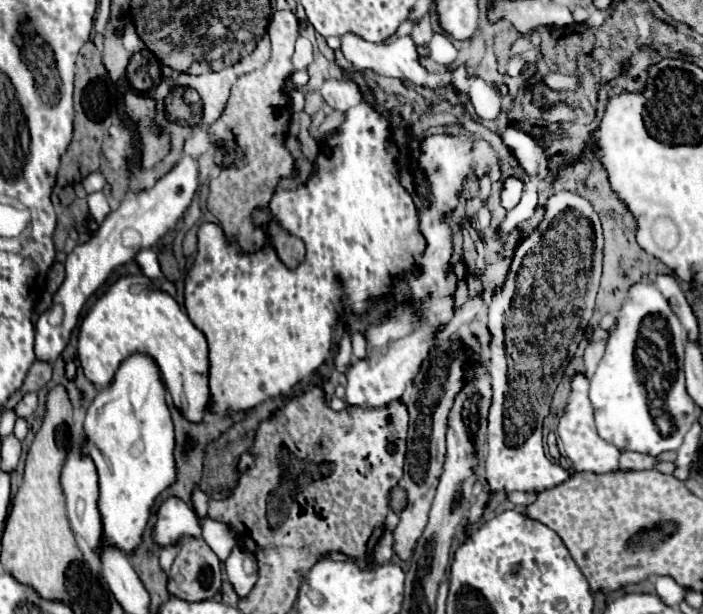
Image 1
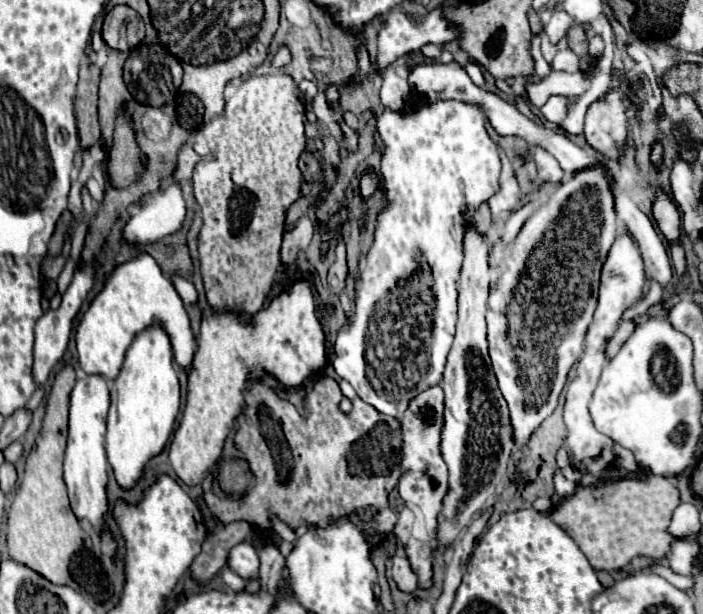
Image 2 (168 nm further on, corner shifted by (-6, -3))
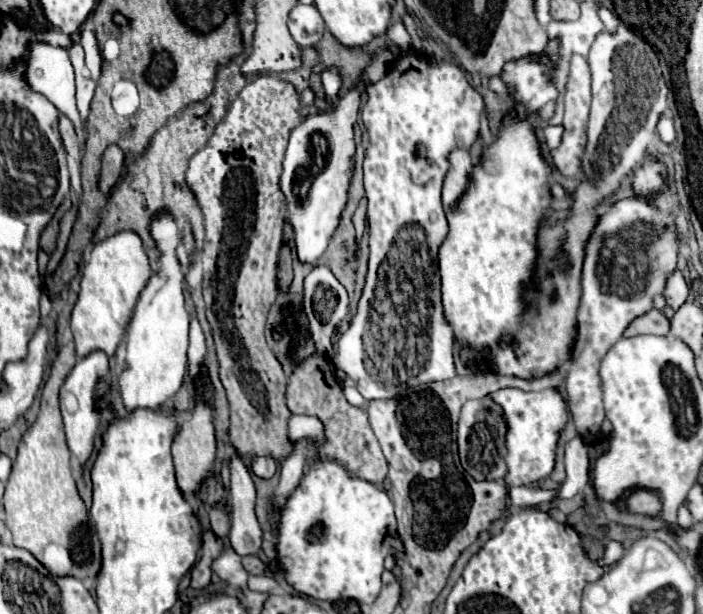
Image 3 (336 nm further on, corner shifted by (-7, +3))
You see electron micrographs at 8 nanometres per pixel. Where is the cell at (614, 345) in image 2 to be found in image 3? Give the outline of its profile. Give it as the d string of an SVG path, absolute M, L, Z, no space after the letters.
M649 310L647 314L635 318L631 326L625 330L625 336L639 336L639 334L669 334L669 320L659 310Z

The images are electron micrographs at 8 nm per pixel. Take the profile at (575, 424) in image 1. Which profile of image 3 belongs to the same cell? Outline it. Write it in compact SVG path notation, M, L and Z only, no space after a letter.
M627 198L615 202L605 214L599 216L599 226L591 232L591 238L585 246L583 258L583 282L581 282L581 302L577 310L577 338L571 352L569 374L565 380L565 388L569 394L569 410L573 414L575 426L579 436L593 438L601 430L601 422L605 418L603 402L601 402L601 378L599 378L599 364L607 350L623 336L625 328L637 318L643 316L647 310L653 308L653 298L663 294L667 278L677 270L677 254L681 248L679 232L675 218L671 218L661 208L641 202L637 198Z

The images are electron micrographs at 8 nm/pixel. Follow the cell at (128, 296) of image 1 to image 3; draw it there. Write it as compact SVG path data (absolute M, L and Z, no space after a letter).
M119 232L93 244L81 272L77 302L71 312L71 332L79 358L93 350L103 350L107 356L115 354L131 310L151 274L151 262L145 256L141 238L135 232Z

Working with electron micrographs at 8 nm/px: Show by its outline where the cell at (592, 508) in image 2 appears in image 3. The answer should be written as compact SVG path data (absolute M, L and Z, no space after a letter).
M633 490L627 498L627 508L629 512L637 512L637 514L659 514L661 512L661 500L655 492L651 490Z

